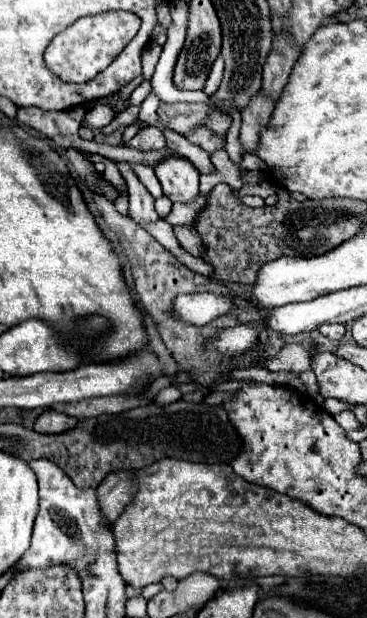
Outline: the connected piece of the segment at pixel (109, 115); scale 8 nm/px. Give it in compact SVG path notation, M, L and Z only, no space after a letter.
M96 106L86 114L86 124L90 128L104 128L116 118L116 112L110 106Z

